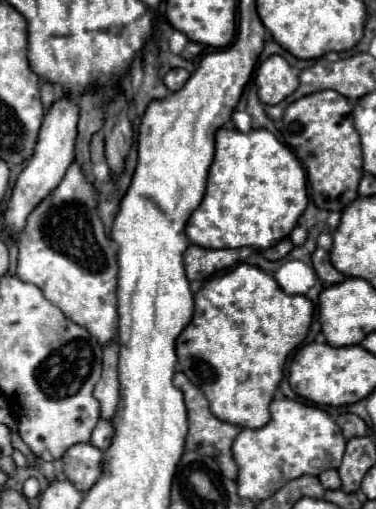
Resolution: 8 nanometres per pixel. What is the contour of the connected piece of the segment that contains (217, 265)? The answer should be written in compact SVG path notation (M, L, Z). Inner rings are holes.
M189 244L183 258L185 258L187 278L189 282L195 282L195 280L205 280L213 276L215 272L221 272L233 266L239 260L239 252L229 250L229 248L227 250L205 250L195 244Z

